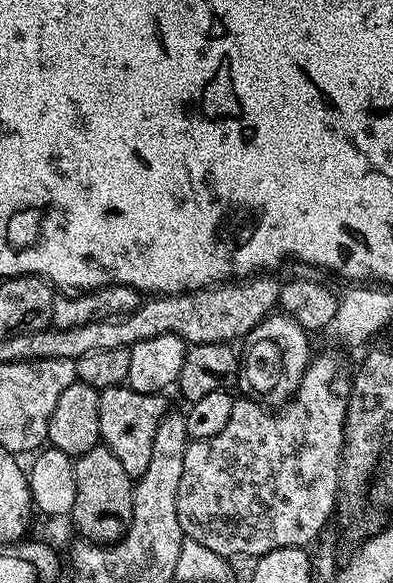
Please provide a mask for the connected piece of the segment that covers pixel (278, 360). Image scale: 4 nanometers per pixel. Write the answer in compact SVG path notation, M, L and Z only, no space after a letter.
M276 311L263 317L242 341L244 353L242 349L238 378L238 389L244 392L241 394L265 407L283 406L280 404L295 394L304 372L308 370L308 337L306 330L283 312Z

